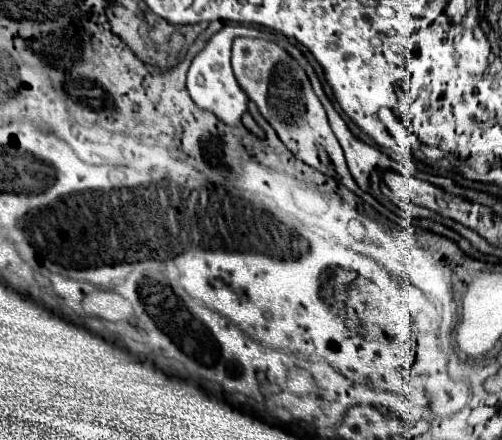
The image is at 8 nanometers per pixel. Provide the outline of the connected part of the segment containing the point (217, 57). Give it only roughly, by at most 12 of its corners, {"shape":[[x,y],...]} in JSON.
{"shape":[[225,25],[195,55],[187,89],[201,109],[237,125],[249,99],[225,85],[235,37],[281,43],[303,69],[311,63],[281,33]]}

